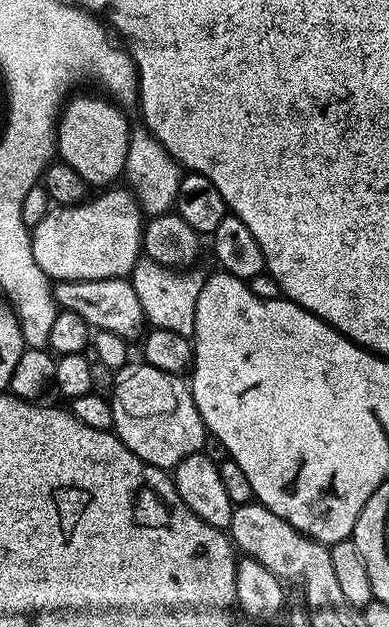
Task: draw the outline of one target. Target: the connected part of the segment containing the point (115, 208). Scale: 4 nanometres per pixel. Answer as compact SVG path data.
M117 188L98 193L101 195L94 202L50 209L43 220L32 227L33 259L54 283L125 278L132 273L143 250L143 218L126 189L113 189Z

